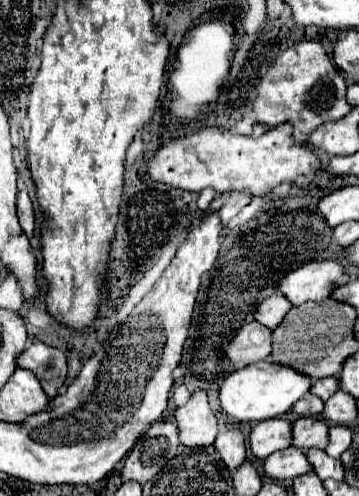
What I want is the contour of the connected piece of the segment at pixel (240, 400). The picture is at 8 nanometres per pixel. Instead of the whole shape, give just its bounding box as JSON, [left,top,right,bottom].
[220,359,312,423]

